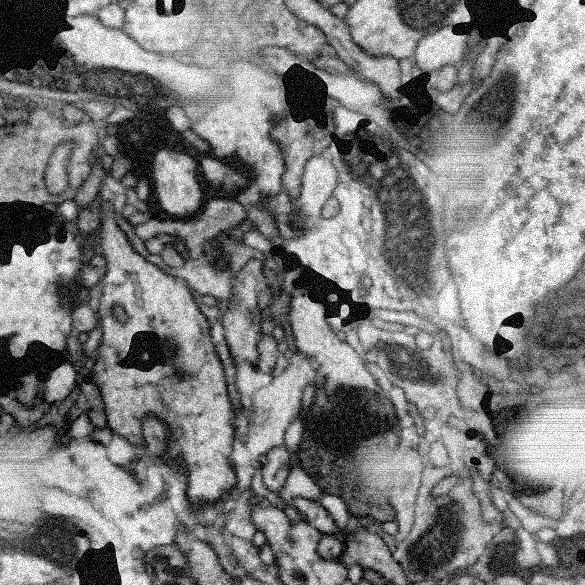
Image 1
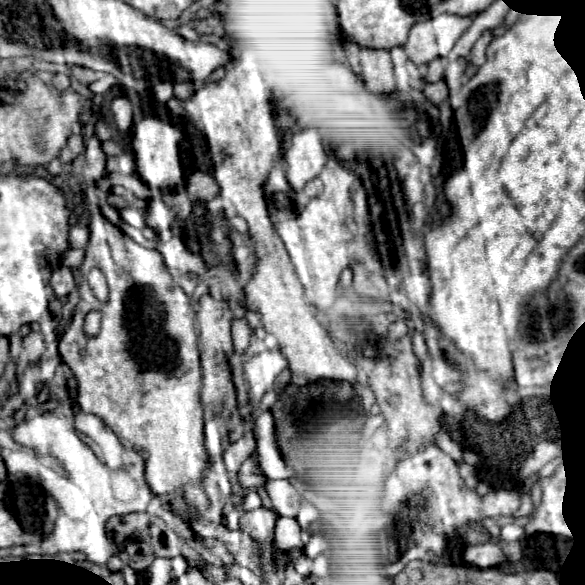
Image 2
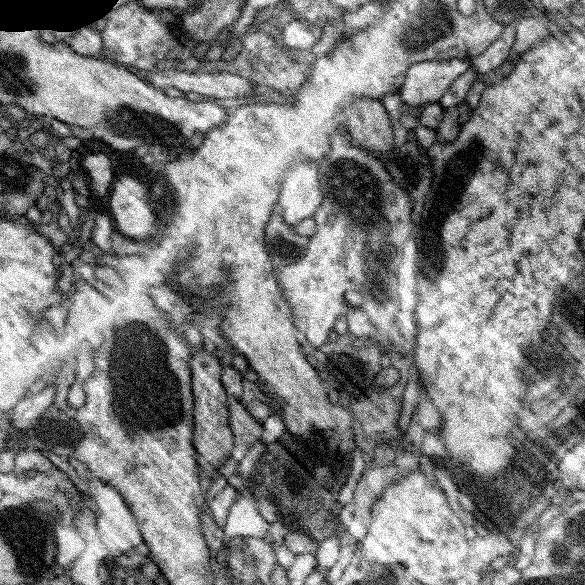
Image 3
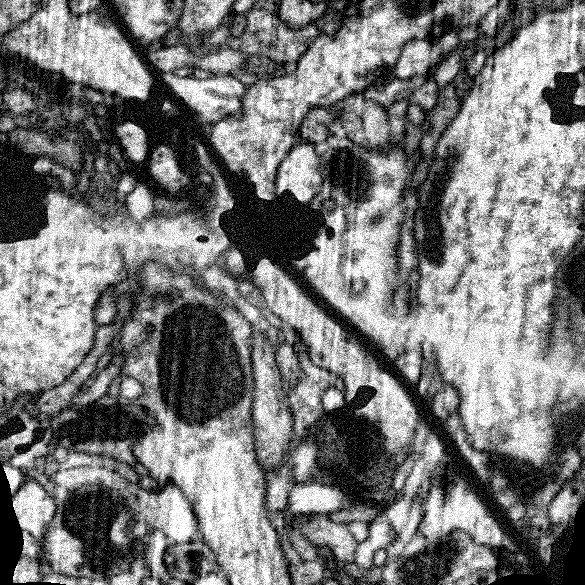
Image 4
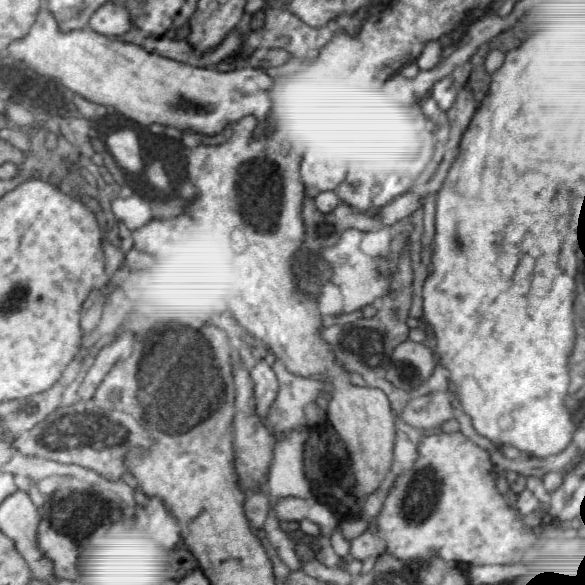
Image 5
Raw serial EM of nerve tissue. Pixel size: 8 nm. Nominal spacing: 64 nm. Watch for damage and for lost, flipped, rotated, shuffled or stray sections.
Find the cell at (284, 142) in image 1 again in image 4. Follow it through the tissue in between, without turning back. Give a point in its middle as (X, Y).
(316, 128)

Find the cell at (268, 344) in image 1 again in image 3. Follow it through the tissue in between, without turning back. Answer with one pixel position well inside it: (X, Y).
(232, 379)

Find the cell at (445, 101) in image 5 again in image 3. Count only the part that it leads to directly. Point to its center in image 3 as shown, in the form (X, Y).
(432, 116)

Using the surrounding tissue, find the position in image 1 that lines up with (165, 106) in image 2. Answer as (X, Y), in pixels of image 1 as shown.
(177, 135)

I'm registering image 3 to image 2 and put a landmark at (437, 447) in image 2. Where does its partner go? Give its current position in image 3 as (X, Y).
(429, 490)

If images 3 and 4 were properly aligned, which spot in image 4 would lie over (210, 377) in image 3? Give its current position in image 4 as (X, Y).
(266, 350)

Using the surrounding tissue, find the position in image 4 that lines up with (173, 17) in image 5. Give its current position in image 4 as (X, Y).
(153, 25)

